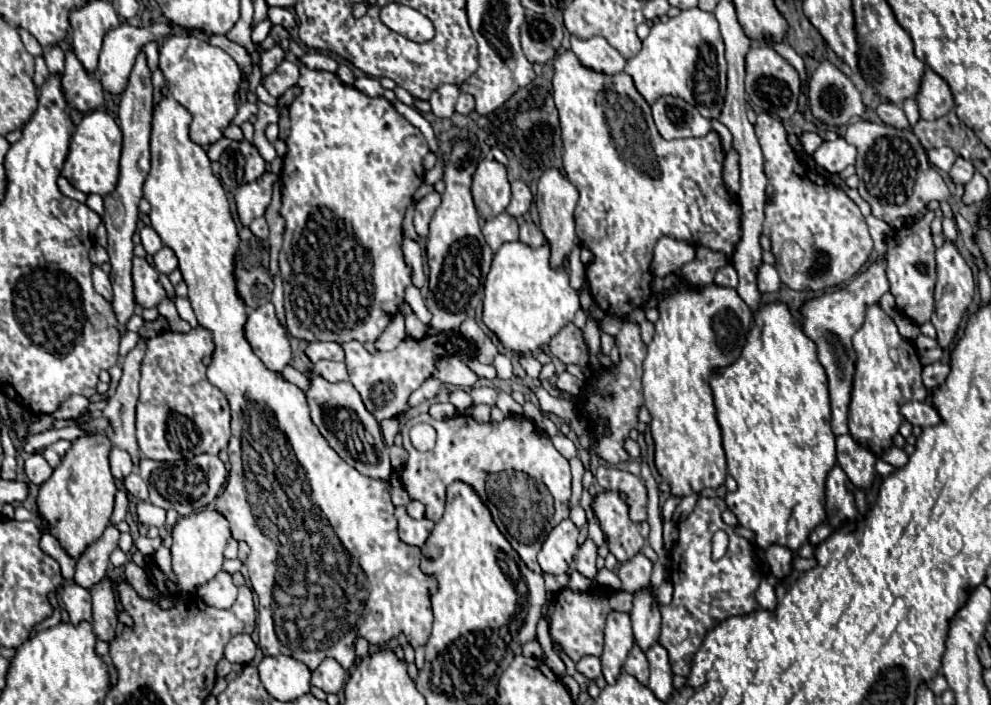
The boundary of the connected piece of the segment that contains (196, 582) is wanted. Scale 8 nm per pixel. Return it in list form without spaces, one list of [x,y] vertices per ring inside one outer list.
[[[203,509],[189,517],[181,517],[173,527],[173,545],[171,545],[171,561],[173,573],[177,577],[177,589],[183,595],[193,595],[199,585],[211,581],[223,565],[223,551],[227,541],[231,539],[229,523],[215,509]]]

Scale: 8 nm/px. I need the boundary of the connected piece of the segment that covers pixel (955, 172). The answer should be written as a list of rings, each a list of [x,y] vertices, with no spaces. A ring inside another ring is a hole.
[[[957,157],[955,165],[953,165],[953,167],[951,167],[951,171],[949,171],[951,179],[953,179],[955,183],[961,183],[961,185],[965,185],[965,183],[973,177],[973,173],[975,173],[973,163],[971,163],[971,161],[967,161],[967,159],[963,159],[963,157]]]

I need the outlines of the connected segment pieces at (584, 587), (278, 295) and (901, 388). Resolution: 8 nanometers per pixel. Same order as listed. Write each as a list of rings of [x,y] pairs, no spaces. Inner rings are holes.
[[[573,571],[569,575],[569,583],[567,585],[567,589],[571,589],[571,591],[575,591],[575,593],[583,593],[590,589],[592,585],[592,581],[589,579],[585,579],[583,575],[581,575],[578,571]]]
[[[276,275],[273,278],[274,282],[274,290],[271,296],[271,302],[275,306],[276,316],[279,317],[279,321],[281,321],[281,325],[287,329],[287,325],[285,325],[285,309],[284,309],[284,285],[281,277]]]
[[[879,305],[867,307],[865,323],[853,335],[853,351],[857,361],[849,403],[849,431],[855,441],[879,455],[891,447],[891,439],[903,423],[899,407],[907,401],[925,401],[929,393],[921,385],[921,363],[913,343],[899,335],[893,319]],[[891,347],[899,351],[897,363],[893,363],[887,353]]]

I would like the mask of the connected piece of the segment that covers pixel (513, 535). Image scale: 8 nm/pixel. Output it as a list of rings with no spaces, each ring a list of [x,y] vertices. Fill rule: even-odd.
[[[421,413],[413,419],[409,419],[403,429],[403,447],[409,453],[409,461],[405,463],[405,469],[401,473],[401,483],[407,489],[409,497],[425,505],[425,517],[437,523],[445,513],[445,487],[453,481],[463,481],[481,497],[481,501],[491,509],[497,525],[501,531],[507,531],[509,539],[513,541],[513,549],[519,553],[519,557],[525,561],[525,565],[541,573],[541,567],[537,563],[537,553],[551,533],[551,529],[569,517],[569,497],[571,497],[571,473],[569,473],[569,461],[555,449],[551,439],[543,435],[533,421],[527,417],[507,417],[501,423],[477,423],[471,415],[455,415],[449,419],[433,419],[429,413]],[[415,423],[429,423],[437,429],[437,445],[433,451],[421,453],[417,451],[409,441],[409,429]]]

